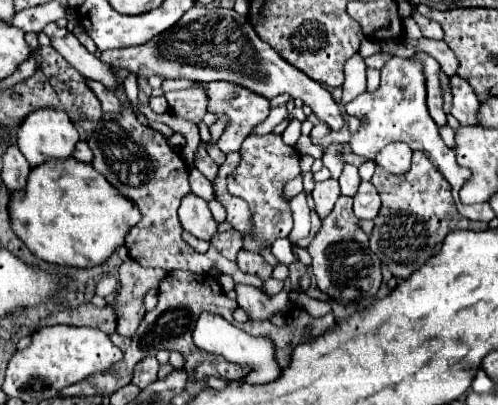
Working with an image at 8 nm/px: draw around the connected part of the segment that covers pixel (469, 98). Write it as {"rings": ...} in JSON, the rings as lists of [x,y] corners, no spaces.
{"rings":[[[452,77],[450,79],[450,87],[452,87],[452,115],[460,121],[460,125],[478,125],[478,107],[480,101],[474,95],[472,87],[462,79],[462,77]]]}

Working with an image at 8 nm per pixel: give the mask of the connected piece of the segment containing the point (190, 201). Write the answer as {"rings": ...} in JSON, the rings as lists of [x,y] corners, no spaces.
{"rings":[[[194,193],[186,195],[180,205],[180,223],[194,237],[208,241],[218,233],[218,223],[214,221],[208,203]]]}

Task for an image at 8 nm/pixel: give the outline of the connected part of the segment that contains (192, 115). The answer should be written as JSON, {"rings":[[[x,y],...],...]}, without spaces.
{"rings":[[[194,85],[184,91],[172,91],[164,95],[168,99],[170,111],[182,119],[200,123],[206,113],[206,95],[200,85]]]}

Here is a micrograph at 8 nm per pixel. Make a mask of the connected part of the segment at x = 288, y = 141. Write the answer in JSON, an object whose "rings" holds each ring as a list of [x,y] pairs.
{"rings":[[[292,119],[285,131],[282,133],[282,139],[286,145],[294,147],[301,136],[301,122]]]}

